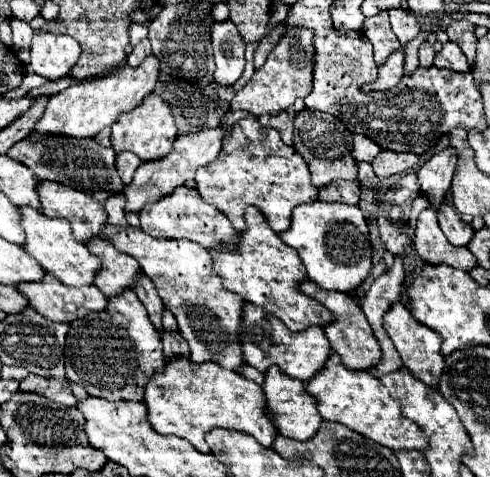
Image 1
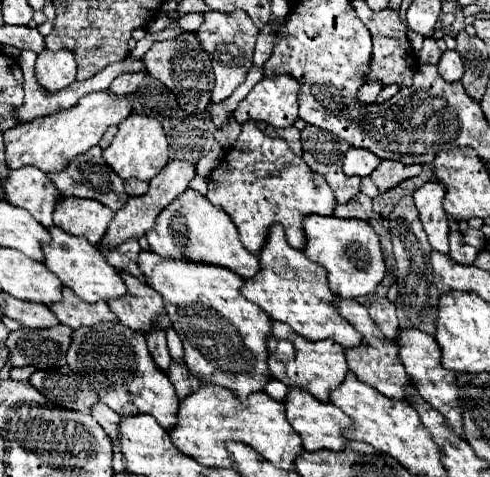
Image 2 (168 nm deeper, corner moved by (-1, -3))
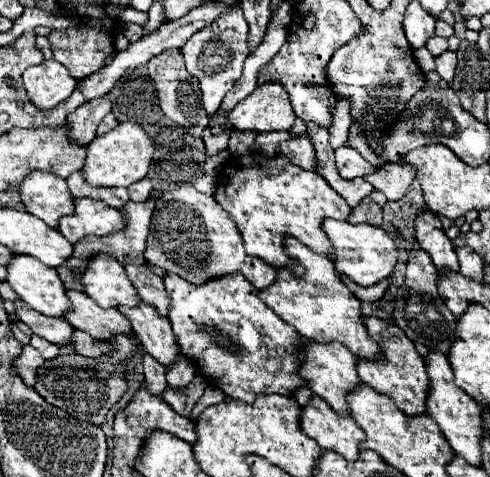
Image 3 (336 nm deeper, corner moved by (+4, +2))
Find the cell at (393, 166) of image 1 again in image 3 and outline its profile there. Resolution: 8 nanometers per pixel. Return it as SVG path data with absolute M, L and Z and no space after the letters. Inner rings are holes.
M402 162L402 164L384 164L376 168L372 174L368 174L366 180L376 190L380 190L388 200L400 200L410 188L414 176L416 176L416 168Z

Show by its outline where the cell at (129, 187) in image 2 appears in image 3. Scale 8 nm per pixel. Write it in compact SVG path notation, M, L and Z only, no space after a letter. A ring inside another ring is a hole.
M142 178L140 182L134 182L132 186L128 186L128 192L130 192L130 200L132 202L144 202L150 198L152 194L152 182L150 178Z

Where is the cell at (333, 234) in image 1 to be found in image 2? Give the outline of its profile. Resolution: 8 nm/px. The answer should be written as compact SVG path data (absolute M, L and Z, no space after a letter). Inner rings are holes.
M309 215L305 217L305 237L307 237L307 245L303 253L311 261L321 263L327 269L331 291L343 299L357 299L369 295L387 273L379 235L373 231L373 227L367 221L361 223L361 219Z

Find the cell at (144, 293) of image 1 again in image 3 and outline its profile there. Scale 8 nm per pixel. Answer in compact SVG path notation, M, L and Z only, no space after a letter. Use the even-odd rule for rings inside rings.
M144 354L142 370L144 370L144 382L148 384L146 388L152 394L162 394L164 388L168 386L168 382L166 382L166 368L160 362L156 362L156 358L152 358L150 354Z

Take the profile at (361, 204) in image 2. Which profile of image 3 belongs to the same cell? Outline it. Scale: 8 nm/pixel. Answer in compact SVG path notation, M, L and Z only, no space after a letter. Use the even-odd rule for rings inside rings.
M364 198L364 202L360 202L352 210L352 214L348 216L348 222L352 222L352 224L366 222L372 226L380 226L382 224L382 208L376 202L372 202L370 198Z

